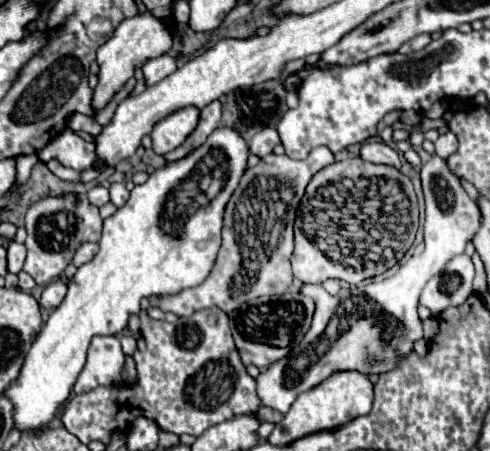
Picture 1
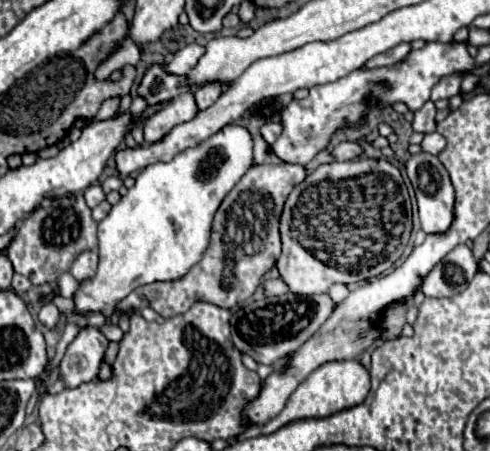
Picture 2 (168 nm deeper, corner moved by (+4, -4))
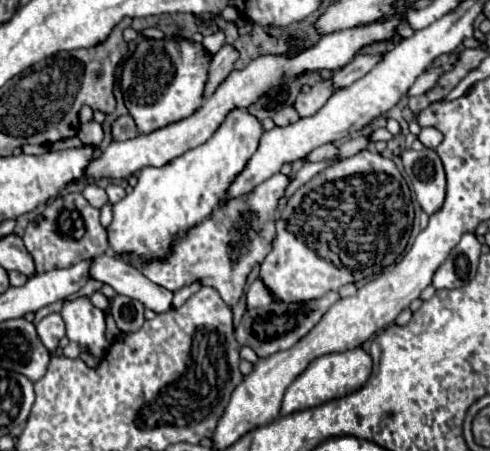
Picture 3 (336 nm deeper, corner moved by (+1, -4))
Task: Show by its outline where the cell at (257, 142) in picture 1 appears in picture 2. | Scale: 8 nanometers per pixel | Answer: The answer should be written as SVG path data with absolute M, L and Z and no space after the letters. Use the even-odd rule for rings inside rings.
M266 123L262 129L260 129L262 137L266 139L268 145L272 145L276 141L276 137L282 133L282 123Z

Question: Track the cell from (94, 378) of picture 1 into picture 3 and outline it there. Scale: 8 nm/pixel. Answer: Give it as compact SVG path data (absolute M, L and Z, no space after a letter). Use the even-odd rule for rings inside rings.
M87 297L67 301L61 309L63 321L67 325L69 345L63 347L63 355L69 359L79 359L81 353L89 353L101 359L109 343L105 339L105 313L95 309Z

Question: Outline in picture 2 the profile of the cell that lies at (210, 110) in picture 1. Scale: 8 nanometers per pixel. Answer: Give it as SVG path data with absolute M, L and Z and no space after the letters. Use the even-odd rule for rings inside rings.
M212 81L212 83L196 87L194 97L196 97L198 107L204 109L204 107L210 107L220 97L220 93L222 93L222 83L220 81Z

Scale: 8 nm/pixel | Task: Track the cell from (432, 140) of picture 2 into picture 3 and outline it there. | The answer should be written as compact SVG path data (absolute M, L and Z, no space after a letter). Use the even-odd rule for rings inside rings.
M425 127L421 133L419 133L419 141L429 147L429 149L435 149L441 141L443 141L443 133L433 129L433 127Z

